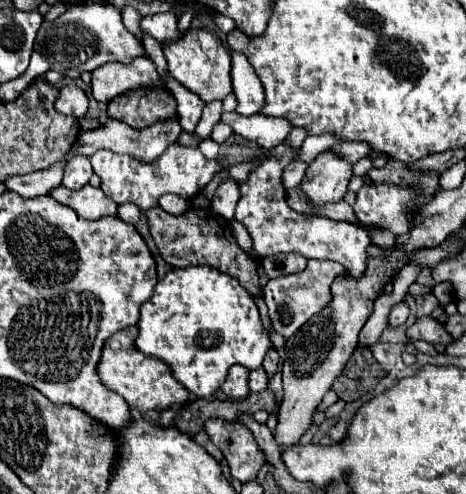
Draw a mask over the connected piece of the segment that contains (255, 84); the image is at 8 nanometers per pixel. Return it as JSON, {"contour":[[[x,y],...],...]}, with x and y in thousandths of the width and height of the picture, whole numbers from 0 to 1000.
{"contour":[[[498,109],[498,174],[511,198],[511,231],[554,231],[562,223],[567,174],[524,109]]]}

